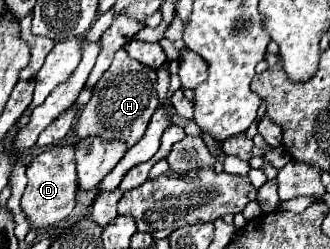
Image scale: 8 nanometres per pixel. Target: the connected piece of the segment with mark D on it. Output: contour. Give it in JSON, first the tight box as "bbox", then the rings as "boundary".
{"bbox":[21,145,77,229],"boundary":[[[71,145],[53,147],[51,151],[39,153],[27,165],[27,187],[21,197],[21,211],[25,213],[29,225],[33,229],[51,227],[65,217],[75,207],[75,193],[77,193],[77,171],[75,171],[75,149]]]}

